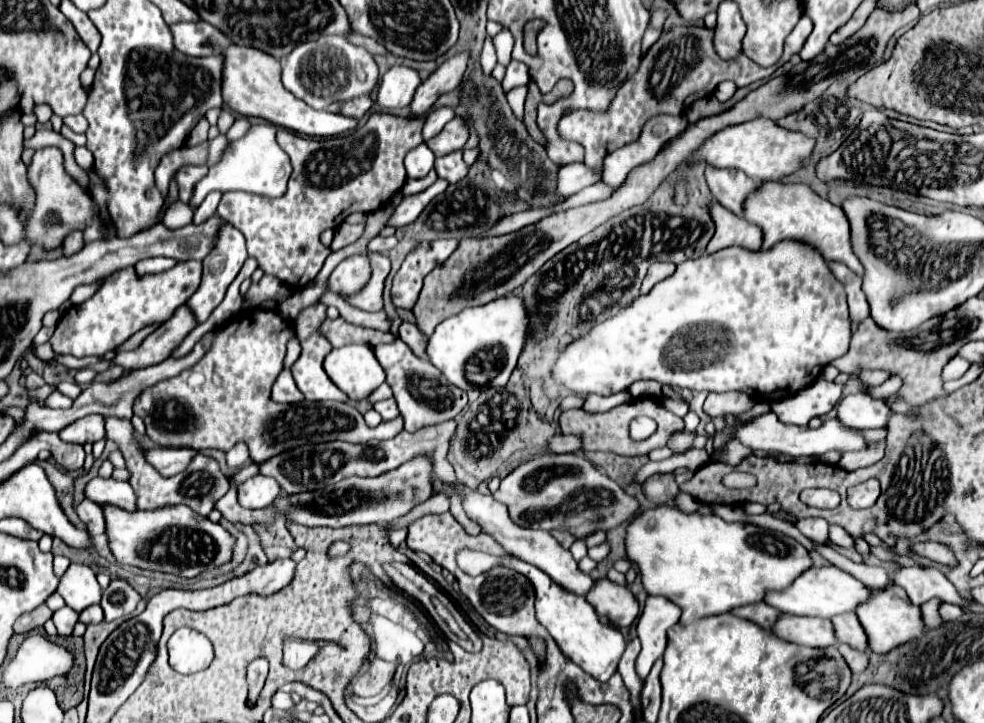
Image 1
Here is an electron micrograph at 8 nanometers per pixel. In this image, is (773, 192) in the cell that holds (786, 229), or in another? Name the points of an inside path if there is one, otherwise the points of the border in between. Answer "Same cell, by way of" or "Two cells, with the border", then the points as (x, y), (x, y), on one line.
Same cell, by way of (784, 210)

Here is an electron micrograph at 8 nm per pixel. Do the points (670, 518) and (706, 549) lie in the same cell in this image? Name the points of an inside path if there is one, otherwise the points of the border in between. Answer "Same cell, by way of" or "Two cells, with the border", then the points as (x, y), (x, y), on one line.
Same cell, by way of (692, 545)

